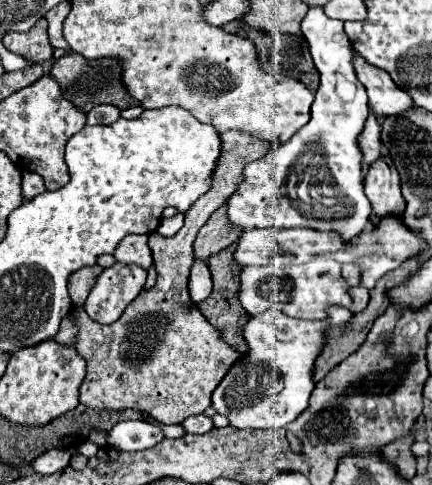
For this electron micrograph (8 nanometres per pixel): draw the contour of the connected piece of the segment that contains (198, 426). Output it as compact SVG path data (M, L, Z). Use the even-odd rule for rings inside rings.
M191 416L191 418L187 418L183 424L181 424L183 428L185 428L185 432L189 432L189 434L203 434L203 432L209 432L211 428L213 428L213 422L211 422L211 418L207 418L207 416Z

